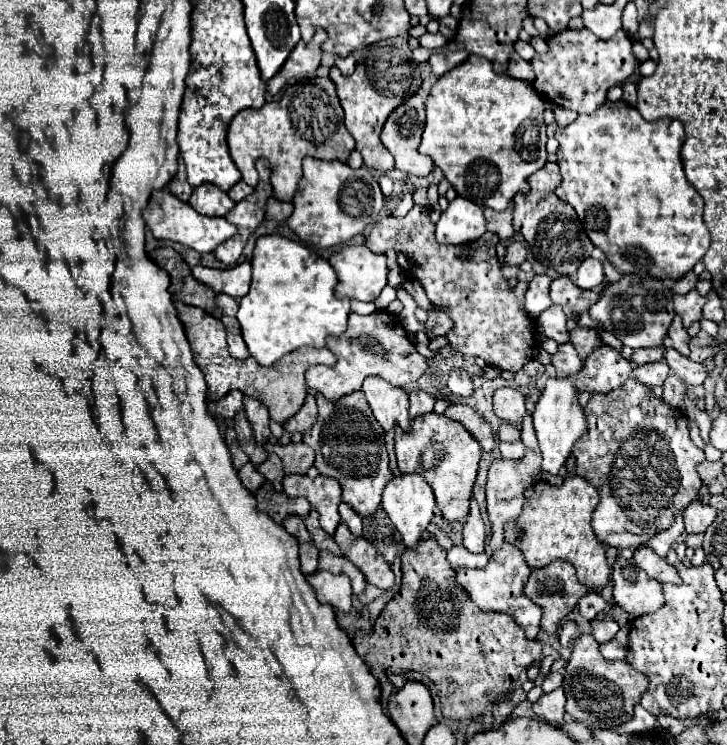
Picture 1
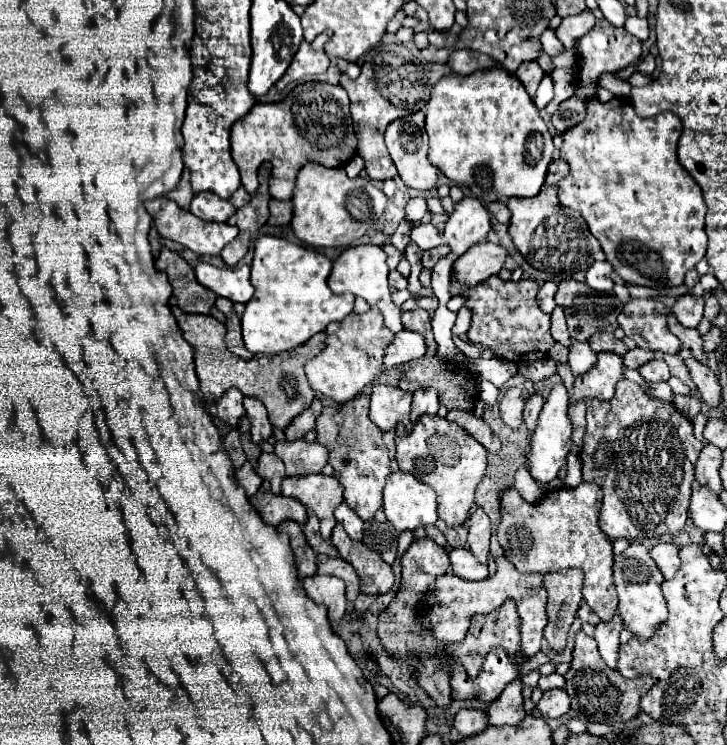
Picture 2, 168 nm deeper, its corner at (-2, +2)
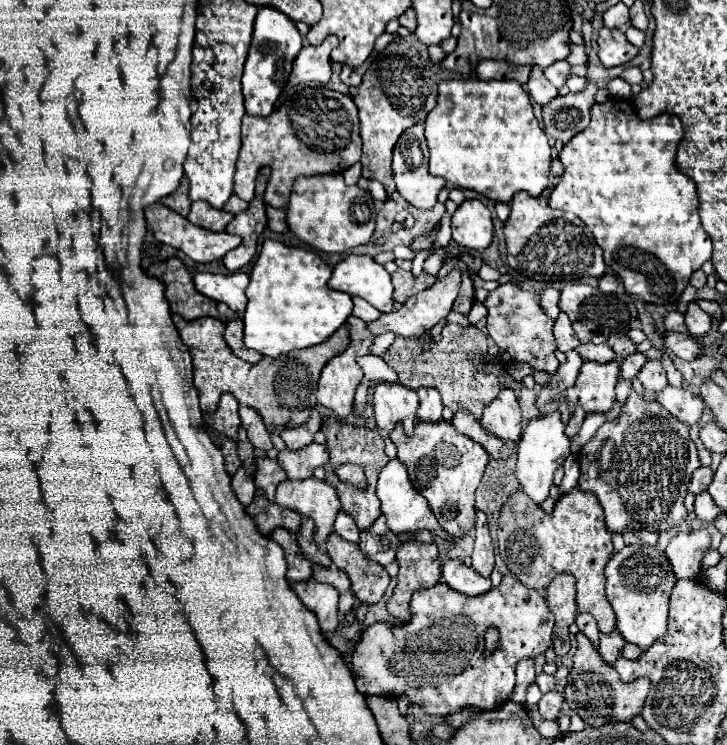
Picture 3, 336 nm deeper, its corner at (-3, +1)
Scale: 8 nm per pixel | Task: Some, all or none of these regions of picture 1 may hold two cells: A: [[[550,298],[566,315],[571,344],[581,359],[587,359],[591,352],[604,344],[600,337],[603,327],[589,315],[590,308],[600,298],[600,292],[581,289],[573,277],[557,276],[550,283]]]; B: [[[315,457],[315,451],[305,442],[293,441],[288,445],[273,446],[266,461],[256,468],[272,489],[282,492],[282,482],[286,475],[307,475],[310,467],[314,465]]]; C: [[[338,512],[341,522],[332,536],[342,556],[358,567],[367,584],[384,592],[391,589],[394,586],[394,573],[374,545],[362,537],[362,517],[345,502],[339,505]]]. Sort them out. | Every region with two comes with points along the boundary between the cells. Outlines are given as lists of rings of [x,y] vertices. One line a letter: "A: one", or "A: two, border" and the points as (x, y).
A: two, border (570, 332), (577, 327), (594, 328), (599, 332)
B: two, border (272, 452), (281, 461), (282, 470), (285, 475)
C: two, border (341, 522), (343, 521), (356, 536), (361, 537)

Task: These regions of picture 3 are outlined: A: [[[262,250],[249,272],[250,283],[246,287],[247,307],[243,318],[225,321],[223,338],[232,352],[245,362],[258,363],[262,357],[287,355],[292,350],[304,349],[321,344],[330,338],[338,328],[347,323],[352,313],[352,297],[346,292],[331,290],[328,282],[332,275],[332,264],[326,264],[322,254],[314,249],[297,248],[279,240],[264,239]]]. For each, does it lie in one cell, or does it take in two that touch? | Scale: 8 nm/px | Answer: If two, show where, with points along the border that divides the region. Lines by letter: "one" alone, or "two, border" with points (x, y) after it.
A: two, border (242, 318), (242, 342), (248, 348), (259, 352), (263, 356)

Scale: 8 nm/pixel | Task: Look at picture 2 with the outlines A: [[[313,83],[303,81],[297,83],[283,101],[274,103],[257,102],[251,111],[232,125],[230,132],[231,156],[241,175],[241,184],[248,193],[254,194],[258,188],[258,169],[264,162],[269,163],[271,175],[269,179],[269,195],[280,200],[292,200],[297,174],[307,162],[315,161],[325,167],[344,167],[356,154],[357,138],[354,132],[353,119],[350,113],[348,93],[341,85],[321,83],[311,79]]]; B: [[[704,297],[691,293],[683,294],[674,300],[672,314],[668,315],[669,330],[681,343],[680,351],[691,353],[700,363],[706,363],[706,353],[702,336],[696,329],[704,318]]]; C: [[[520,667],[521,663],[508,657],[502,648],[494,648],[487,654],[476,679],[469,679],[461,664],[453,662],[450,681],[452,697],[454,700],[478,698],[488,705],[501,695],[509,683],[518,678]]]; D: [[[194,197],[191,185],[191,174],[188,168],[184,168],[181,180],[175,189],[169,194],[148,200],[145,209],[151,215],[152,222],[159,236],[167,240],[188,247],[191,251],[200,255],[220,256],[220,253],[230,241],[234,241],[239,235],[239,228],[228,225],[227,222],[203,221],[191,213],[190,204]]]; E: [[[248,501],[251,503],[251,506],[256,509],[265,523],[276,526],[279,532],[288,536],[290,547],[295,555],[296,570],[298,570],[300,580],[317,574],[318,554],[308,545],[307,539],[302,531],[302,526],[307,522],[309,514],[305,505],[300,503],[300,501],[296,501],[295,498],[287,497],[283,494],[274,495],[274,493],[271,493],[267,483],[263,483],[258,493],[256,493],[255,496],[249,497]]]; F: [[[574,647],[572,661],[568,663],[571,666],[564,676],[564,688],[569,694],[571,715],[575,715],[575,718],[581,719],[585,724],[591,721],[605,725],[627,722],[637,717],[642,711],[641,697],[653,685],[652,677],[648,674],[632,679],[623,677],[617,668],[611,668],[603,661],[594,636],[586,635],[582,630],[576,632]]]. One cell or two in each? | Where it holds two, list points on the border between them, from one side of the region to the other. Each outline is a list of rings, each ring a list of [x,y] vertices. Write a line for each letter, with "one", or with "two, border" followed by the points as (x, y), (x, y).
A: one
B: two, border (672, 313), (681, 324), (695, 328)
C: one
D: two, border (168, 194), (181, 207), (189, 210)
E: two, border (276, 526), (287, 519), (295, 520), (301, 526)
F: one

